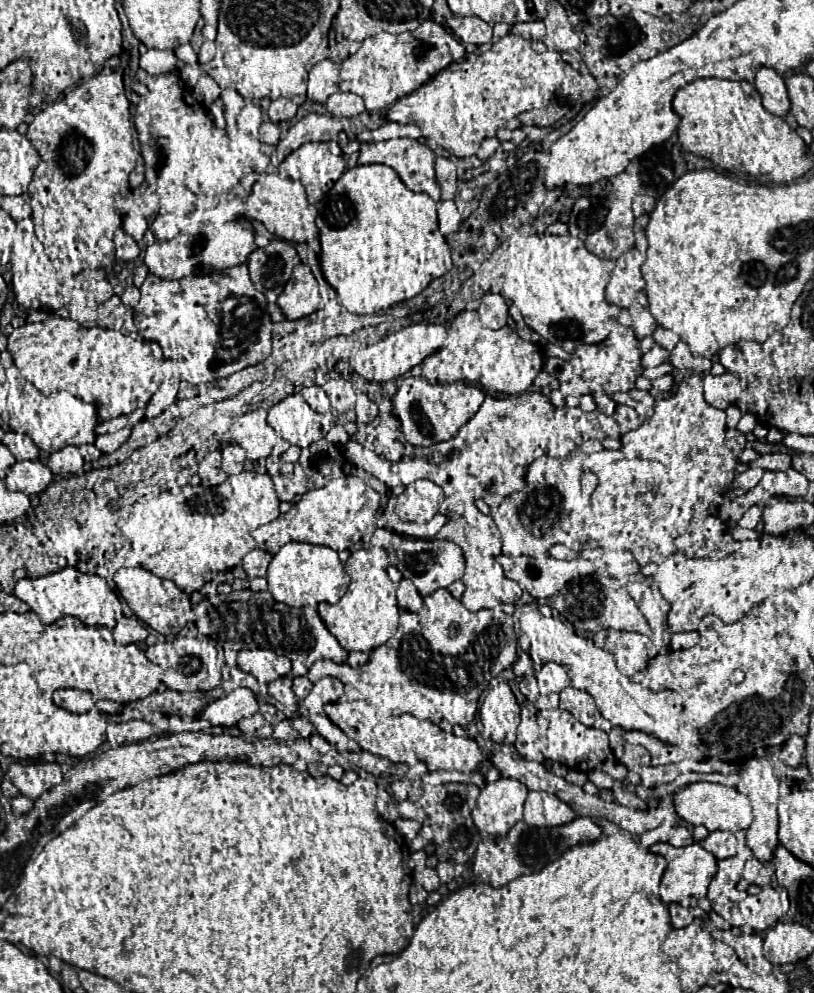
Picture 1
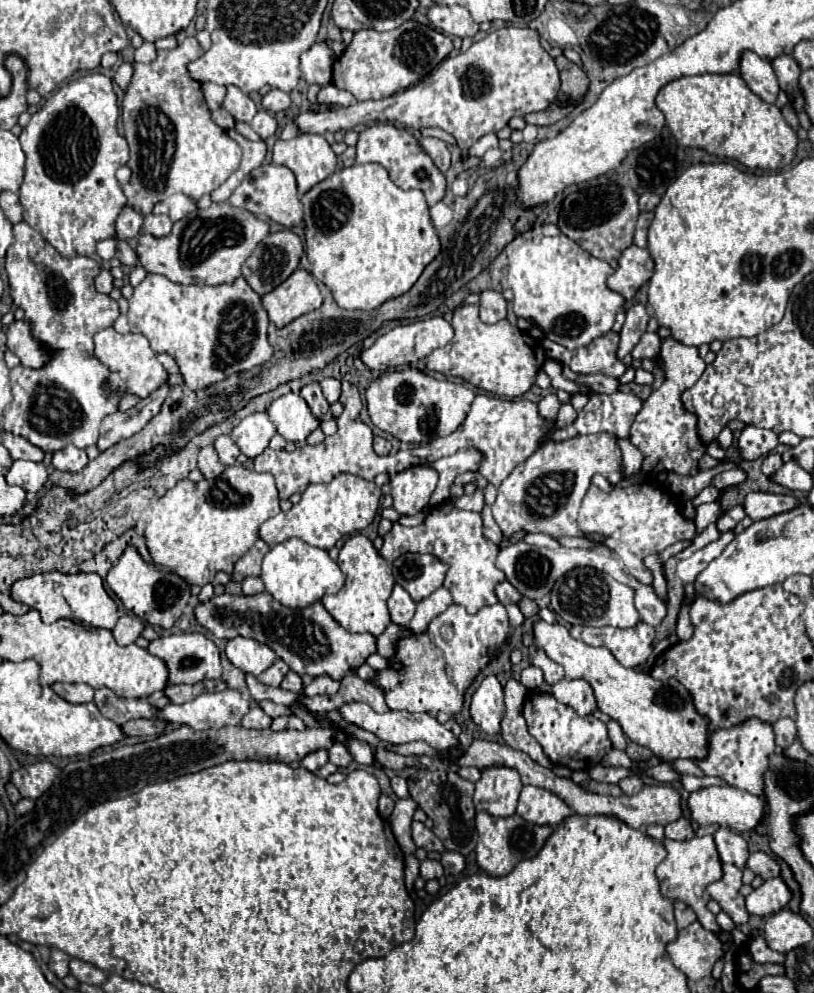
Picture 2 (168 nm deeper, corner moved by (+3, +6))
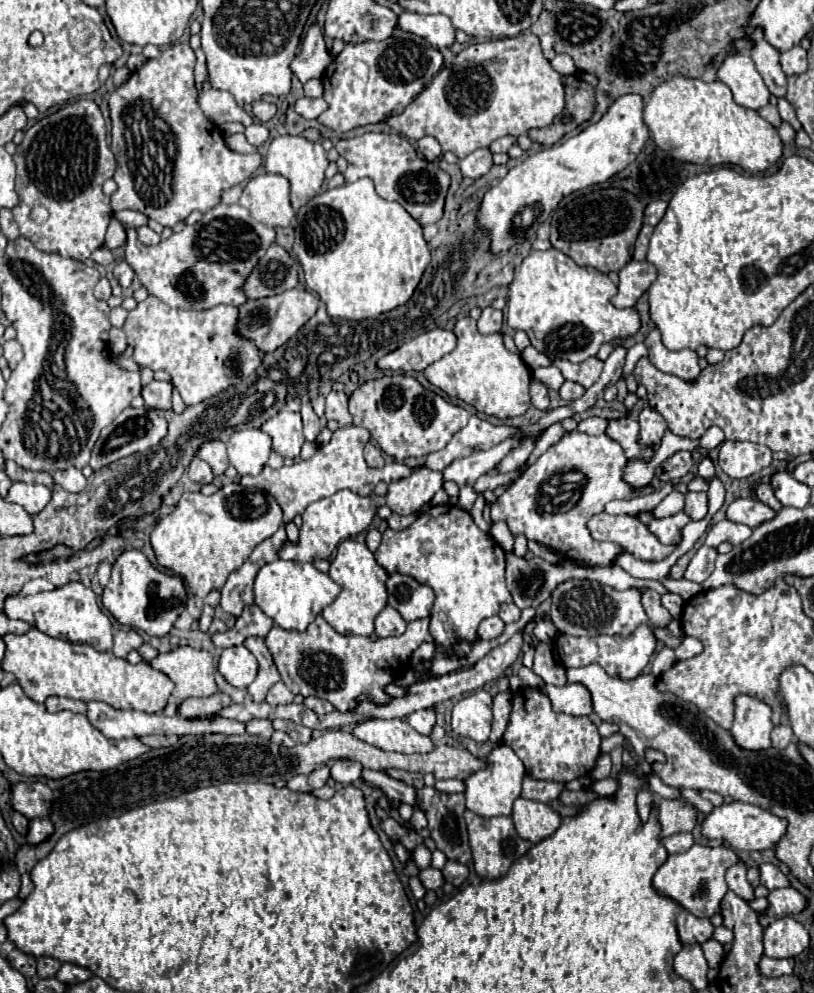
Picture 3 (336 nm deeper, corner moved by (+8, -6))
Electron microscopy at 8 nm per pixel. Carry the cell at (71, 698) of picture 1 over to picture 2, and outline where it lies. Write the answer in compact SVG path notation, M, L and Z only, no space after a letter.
M55 683L51 689L69 703L89 703L93 701L93 689L89 685L73 685L73 683Z

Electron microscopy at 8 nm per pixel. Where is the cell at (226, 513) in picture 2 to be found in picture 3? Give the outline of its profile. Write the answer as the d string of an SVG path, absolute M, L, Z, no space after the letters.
M232 483L210 497L200 491L184 493L176 509L158 521L150 541L158 563L184 577L192 593L204 599L212 589L222 589L228 575L250 557L258 543L274 535L280 523L282 509L270 493Z

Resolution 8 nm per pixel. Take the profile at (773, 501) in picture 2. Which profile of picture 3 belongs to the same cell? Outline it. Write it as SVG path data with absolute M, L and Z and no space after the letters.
M736 499L726 509L726 519L734 523L744 523L748 527L758 527L764 521L770 521L776 513L756 499Z

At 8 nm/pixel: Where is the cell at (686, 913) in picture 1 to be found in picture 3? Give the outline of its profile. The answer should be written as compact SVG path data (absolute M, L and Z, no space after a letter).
M682 909L678 915L678 935L682 943L704 943L712 939L714 925L710 919L694 917L690 911Z

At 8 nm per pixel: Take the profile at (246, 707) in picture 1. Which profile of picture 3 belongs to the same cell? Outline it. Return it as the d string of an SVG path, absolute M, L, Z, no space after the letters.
M90 701L88 703L88 721L108 739L128 739L128 737L144 737L144 735L202 735L202 733L224 733L224 735L244 735L246 727L242 723L214 717L214 719L184 719L184 717L166 717L162 713L148 715L142 711L116 711L108 703Z

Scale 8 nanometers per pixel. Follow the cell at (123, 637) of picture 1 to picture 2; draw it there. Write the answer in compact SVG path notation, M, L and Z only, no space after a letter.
M121 615L115 629L113 629L113 637L119 645L129 645L135 643L135 639L141 635L141 631L145 629L145 623L139 617L133 615Z

